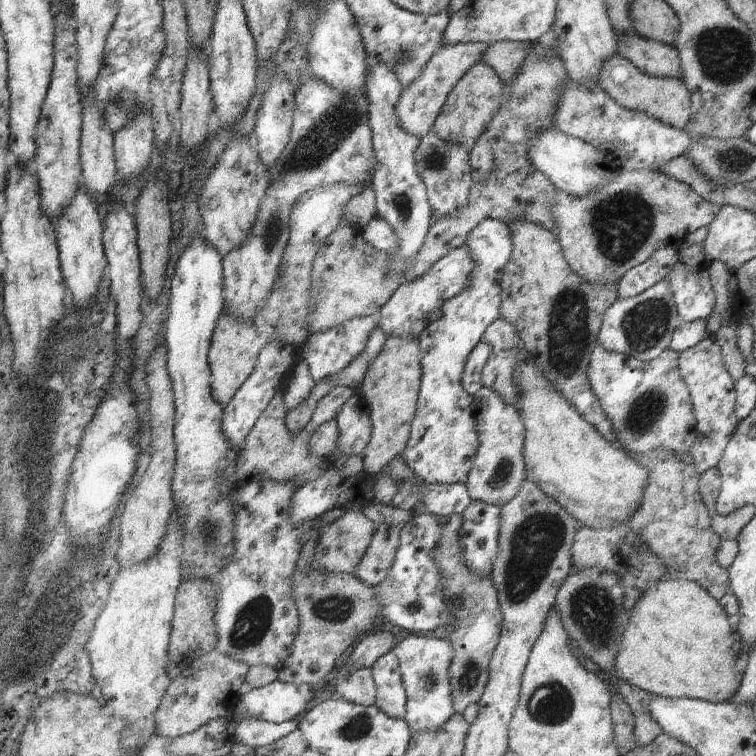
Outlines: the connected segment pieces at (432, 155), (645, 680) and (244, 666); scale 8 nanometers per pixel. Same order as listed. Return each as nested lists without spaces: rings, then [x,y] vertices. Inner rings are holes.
[[[430,131],[428,135],[422,137],[422,144],[419,145],[416,154],[416,161],[418,162],[419,174],[426,182],[430,203],[436,215],[449,217],[470,204],[474,180],[471,176],[470,151],[463,145],[447,142],[438,134]]]
[[[661,578],[657,582],[654,582],[652,587],[646,589],[643,596],[635,603],[634,610],[628,610],[629,620],[625,628],[622,630],[621,642],[619,643],[619,648],[617,649],[617,654],[614,658],[614,667],[617,678],[623,679],[625,682],[635,685],[641,690],[647,691],[649,694],[657,695],[660,697],[667,697],[670,699],[676,698],[686,698],[686,699],[697,699],[702,701],[707,701],[710,703],[722,703],[723,701],[731,702],[731,698],[736,693],[738,689],[740,678],[742,673],[735,670],[733,667],[739,651],[737,649],[738,640],[736,639],[735,631],[731,631],[729,624],[727,623],[727,614],[719,606],[718,601],[711,598],[711,595],[703,590],[696,582],[683,580],[676,578],[675,580],[669,578]]]
[[[219,650],[194,660],[181,676],[172,680],[167,689],[162,706],[156,713],[156,734],[175,738],[195,732],[216,718],[233,718],[247,689],[246,676],[249,672],[250,666],[246,662],[231,658]]]

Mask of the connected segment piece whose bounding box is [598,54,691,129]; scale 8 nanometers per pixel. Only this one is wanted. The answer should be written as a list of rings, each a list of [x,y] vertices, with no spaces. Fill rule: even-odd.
[[[619,54],[604,63],[599,76],[598,86],[624,109],[643,113],[676,129],[683,129],[691,116],[690,94],[679,79],[649,76]]]

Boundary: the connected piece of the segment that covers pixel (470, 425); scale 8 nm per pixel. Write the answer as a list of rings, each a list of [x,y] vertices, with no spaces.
[[[487,219],[475,228],[465,245],[469,245],[474,252],[476,267],[472,273],[471,284],[461,294],[449,299],[441,312],[440,319],[431,322],[427,330],[420,336],[422,346],[422,388],[418,398],[418,414],[414,418],[410,442],[404,449],[403,455],[407,464],[416,472],[425,483],[466,484],[470,478],[470,470],[478,456],[480,440],[478,437],[478,424],[474,417],[474,395],[465,390],[462,385],[463,375],[470,354],[475,347],[484,340],[486,330],[500,317],[500,304],[502,290],[502,274],[507,261],[513,254],[510,228],[499,219]]]

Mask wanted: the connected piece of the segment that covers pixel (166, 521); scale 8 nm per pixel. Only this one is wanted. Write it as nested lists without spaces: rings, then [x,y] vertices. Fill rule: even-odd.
[[[159,337],[160,344],[155,358],[151,358],[151,370],[147,378],[151,389],[150,409],[153,414],[149,426],[152,434],[152,459],[149,466],[135,487],[131,496],[126,500],[121,516],[121,548],[118,552],[118,559],[122,568],[133,568],[133,566],[144,563],[153,558],[170,529],[172,514],[175,512],[173,480],[175,465],[178,454],[176,453],[176,440],[174,437],[174,424],[176,415],[174,382],[168,370],[168,347],[165,344],[165,337]]]

